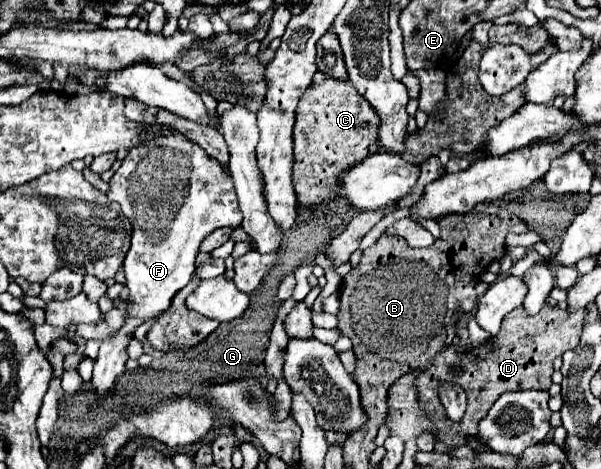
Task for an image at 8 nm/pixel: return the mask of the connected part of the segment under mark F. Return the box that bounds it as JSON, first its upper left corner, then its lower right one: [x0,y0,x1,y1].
[91,130,243,396]

